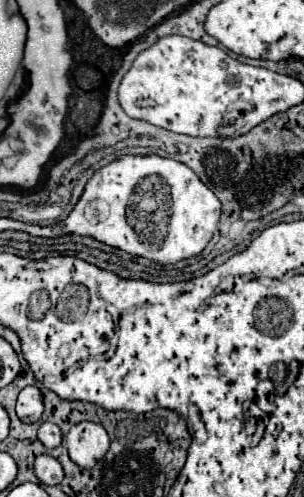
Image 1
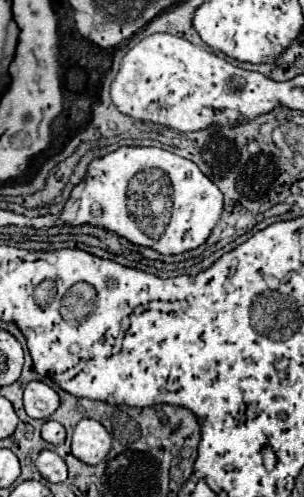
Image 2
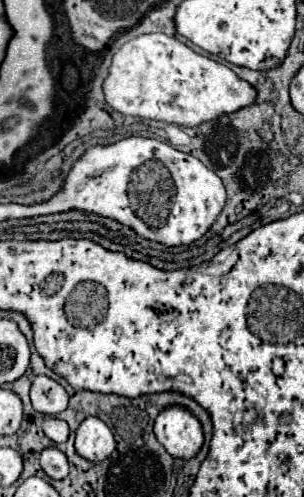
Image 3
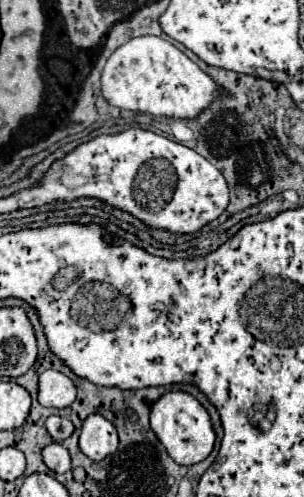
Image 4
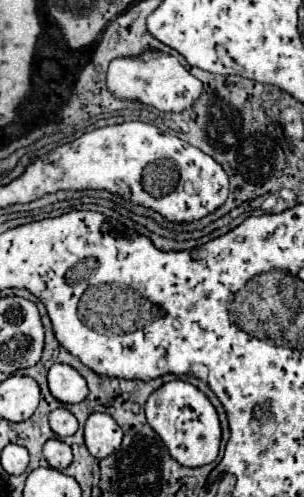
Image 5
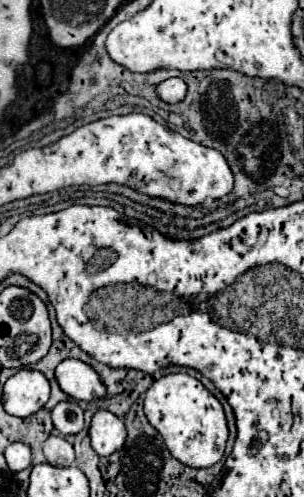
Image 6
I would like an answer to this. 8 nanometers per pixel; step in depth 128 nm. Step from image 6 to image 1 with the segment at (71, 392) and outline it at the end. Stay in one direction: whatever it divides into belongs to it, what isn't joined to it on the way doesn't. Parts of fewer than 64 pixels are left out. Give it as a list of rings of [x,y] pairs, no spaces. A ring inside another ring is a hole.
[[[36,386],[24,388],[20,392],[20,396],[18,396],[16,414],[26,424],[38,422],[42,418],[42,414],[44,414],[44,394]]]

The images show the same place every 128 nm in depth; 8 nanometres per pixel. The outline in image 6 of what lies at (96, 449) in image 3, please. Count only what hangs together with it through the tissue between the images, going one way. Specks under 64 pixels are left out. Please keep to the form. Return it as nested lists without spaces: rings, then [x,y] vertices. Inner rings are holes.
[[[98,410],[90,424],[92,448],[100,456],[110,456],[124,446],[126,426],[124,420],[108,410]]]

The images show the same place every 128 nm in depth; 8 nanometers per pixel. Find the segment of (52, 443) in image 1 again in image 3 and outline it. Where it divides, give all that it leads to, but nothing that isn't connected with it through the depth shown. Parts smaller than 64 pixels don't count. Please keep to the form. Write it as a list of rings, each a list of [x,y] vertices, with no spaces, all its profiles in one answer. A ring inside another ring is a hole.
[[[48,416],[46,422],[44,422],[44,434],[56,442],[56,444],[62,444],[68,440],[68,434],[70,434],[70,428],[64,420],[60,418],[54,418],[54,416]]]

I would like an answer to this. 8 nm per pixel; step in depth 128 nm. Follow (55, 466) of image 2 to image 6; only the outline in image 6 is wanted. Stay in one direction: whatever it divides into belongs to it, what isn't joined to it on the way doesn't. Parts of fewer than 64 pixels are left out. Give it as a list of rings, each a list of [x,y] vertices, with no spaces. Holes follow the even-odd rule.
[[[50,436],[44,442],[44,456],[52,466],[72,466],[74,464],[74,448],[62,436]]]

